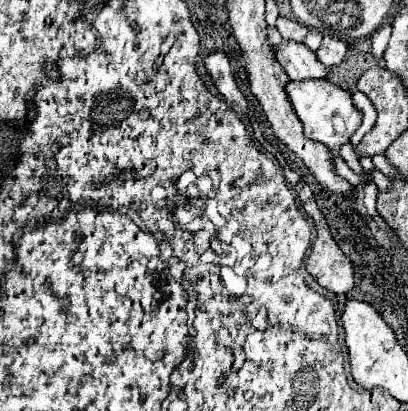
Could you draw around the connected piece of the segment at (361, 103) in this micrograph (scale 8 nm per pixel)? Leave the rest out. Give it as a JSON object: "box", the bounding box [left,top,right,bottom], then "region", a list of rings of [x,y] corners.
{"box":[350,91,376,150],"region":[[[360,91],[352,93],[352,105],[362,113],[362,125],[356,129],[356,133],[350,137],[350,141],[354,143],[354,150],[358,146],[358,143],[362,140],[362,137],[374,127],[374,121],[376,121],[376,111],[374,111],[374,105],[370,103],[370,99],[366,99],[366,95],[362,95]]]}

